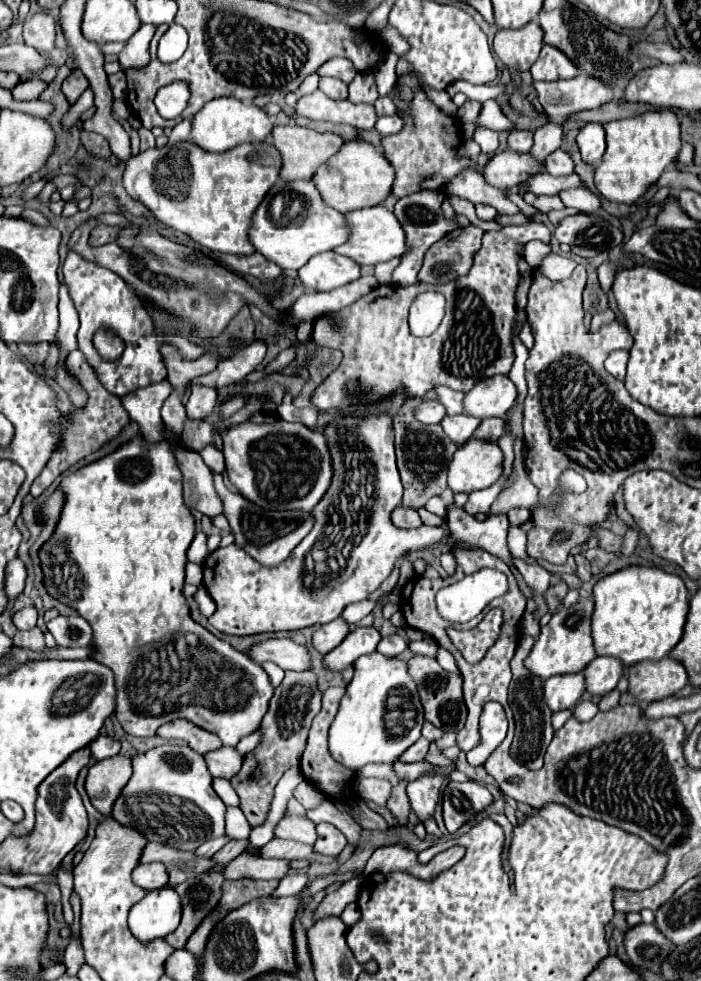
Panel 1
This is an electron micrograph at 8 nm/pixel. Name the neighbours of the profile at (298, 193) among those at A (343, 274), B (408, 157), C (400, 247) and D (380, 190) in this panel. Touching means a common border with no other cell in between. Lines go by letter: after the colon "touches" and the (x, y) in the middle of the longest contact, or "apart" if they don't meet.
A: touches (315, 255)
B: apart
C: touches (349, 233)
D: touches (324, 201)

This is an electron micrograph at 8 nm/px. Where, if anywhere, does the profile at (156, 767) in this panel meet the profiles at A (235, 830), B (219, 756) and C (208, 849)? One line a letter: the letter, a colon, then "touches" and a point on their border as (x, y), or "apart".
A: touches (224, 820)
B: touches (207, 767)
C: touches (209, 839)

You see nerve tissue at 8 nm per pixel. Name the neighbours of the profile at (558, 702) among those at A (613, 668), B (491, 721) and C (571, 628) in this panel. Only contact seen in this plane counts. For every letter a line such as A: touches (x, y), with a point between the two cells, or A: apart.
A: touches (584, 681)
B: apart
C: touches (563, 674)

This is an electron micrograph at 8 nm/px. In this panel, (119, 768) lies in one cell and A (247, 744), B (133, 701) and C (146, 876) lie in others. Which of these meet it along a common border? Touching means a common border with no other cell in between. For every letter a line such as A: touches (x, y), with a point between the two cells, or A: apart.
A: apart
B: apart
C: apart

